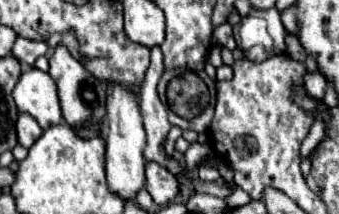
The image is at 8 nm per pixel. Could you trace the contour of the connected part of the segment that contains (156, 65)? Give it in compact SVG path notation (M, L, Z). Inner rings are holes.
M161 47L151 49L151 65L145 73L145 79L139 89L139 105L143 113L143 125L147 131L147 147L143 151L147 161L155 161L163 167L167 167L173 175L181 173L181 165L175 159L167 159L165 155L165 139L171 129L171 123L167 119L167 109L161 103L157 95L157 83L161 79L163 67L163 53Z

